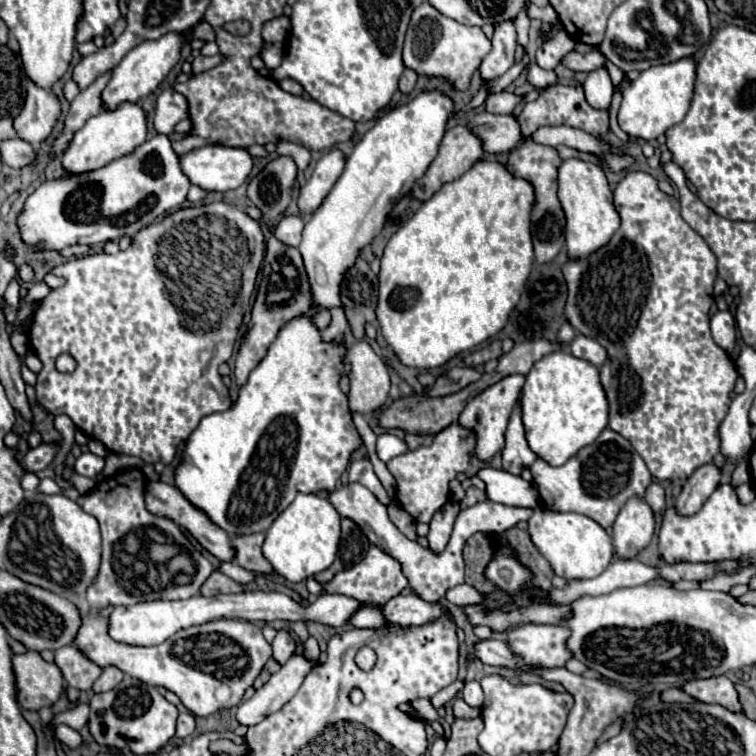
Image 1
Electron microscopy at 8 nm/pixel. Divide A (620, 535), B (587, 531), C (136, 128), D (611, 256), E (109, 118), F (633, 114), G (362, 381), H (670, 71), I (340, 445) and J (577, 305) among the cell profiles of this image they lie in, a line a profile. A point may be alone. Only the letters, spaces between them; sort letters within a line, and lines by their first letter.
A
B
C E
D J
F H
G
I

